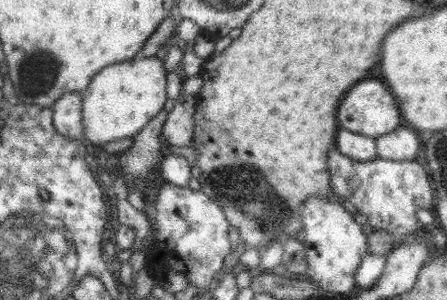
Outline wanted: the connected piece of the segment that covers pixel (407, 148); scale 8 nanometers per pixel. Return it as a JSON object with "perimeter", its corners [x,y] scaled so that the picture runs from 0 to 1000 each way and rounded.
{"perimeter":[[[888,427],[839,463],[843,520],[861,533],[928,537],[942,477],[940,460],[937,440],[928,440],[926,430]]]}

